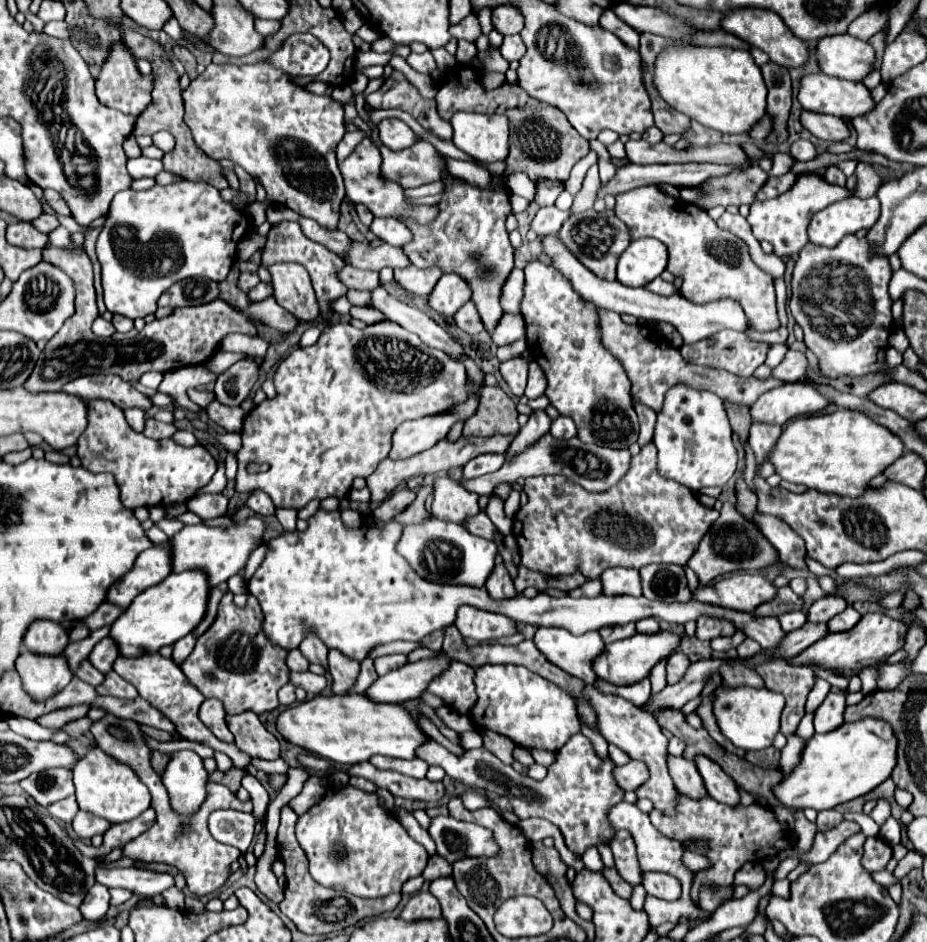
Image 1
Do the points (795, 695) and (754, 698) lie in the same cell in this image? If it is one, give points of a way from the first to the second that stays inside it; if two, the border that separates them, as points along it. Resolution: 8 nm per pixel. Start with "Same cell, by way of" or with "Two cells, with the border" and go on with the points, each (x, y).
Two cells, with the border (765, 686), (768, 689), (775, 691), (776, 693), (781, 693), (785, 697), (785, 707), (781, 714), (780, 732)

